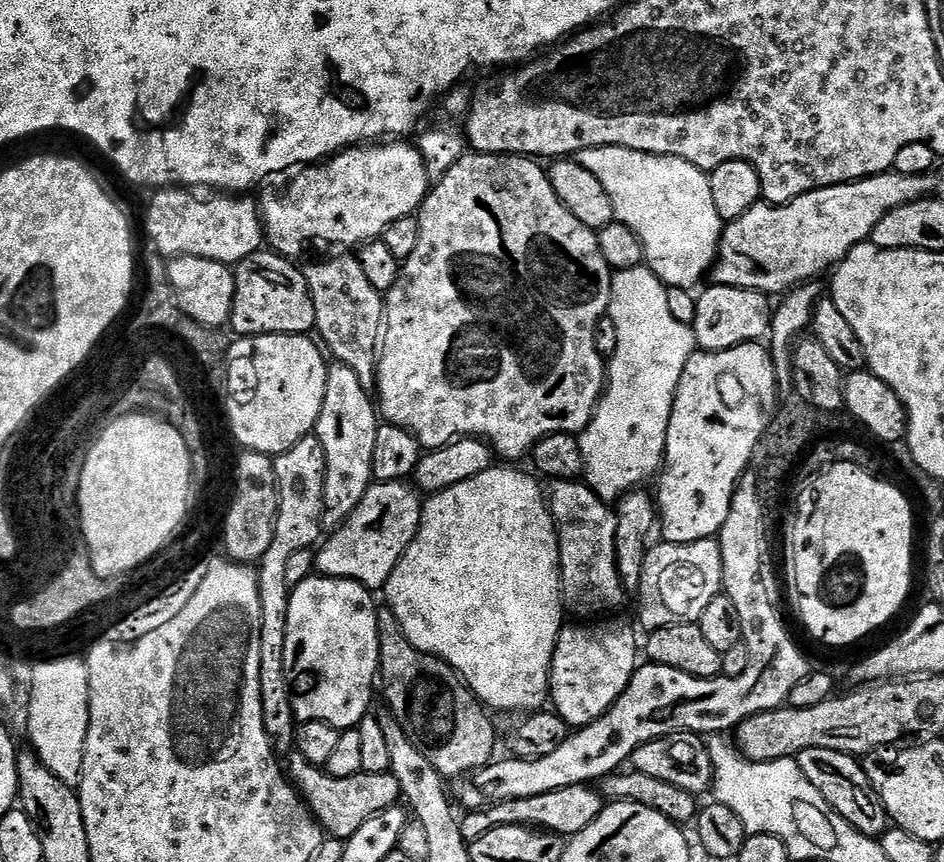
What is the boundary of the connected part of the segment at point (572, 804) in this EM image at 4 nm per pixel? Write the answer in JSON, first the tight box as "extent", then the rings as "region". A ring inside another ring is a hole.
{"extent":[460,784,606,842],"region":[[[588,784],[566,786],[565,789],[551,790],[549,793],[538,794],[536,797],[526,797],[521,800],[510,800],[504,804],[496,804],[484,809],[484,811],[469,811],[466,818],[460,820],[462,838],[469,842],[482,838],[495,828],[501,828],[507,824],[522,824],[535,826],[540,830],[555,832],[558,836],[571,838],[577,836],[590,822],[598,818],[598,814],[604,809],[606,800],[595,787]]]}

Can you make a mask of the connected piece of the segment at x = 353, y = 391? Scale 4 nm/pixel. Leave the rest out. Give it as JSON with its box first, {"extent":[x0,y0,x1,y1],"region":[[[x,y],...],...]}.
{"extent":[314,363,378,526],"region":[[[329,363],[326,374],[326,398],[314,429],[314,435],[326,450],[324,475],[324,524],[339,526],[362,502],[366,490],[373,484],[374,434],[378,427],[378,408],[369,389],[358,382],[358,374],[345,364]]]}

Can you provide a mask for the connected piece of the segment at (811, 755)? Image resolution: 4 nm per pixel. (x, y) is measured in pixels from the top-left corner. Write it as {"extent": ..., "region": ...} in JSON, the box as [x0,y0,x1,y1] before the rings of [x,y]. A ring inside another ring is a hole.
{"extent":[798,748,890,838],"region":[[[811,748],[802,750],[798,757],[802,774],[810,778],[810,786],[814,786],[830,802],[832,809],[850,826],[854,826],[862,834],[879,838],[888,831],[890,821],[888,811],[878,798],[876,791],[872,789],[870,778],[866,774],[863,763],[849,752],[839,752],[838,750],[822,750],[821,748]]]}

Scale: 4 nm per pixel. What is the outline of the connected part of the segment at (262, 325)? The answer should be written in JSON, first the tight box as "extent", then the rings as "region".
{"extent":[229,248,316,338],"region":[[[263,248],[256,251],[252,255],[248,255],[246,259],[243,259],[238,265],[235,265],[233,276],[235,278],[235,296],[234,306],[231,307],[231,318],[229,320],[230,328],[236,332],[236,336],[243,338],[245,336],[263,336],[263,335],[307,335],[311,333],[316,326],[316,319],[314,318],[314,304],[310,298],[309,286],[305,280],[303,271],[298,267],[296,268],[293,261],[290,261],[287,257],[281,256],[279,253],[275,253],[269,249]]]}

